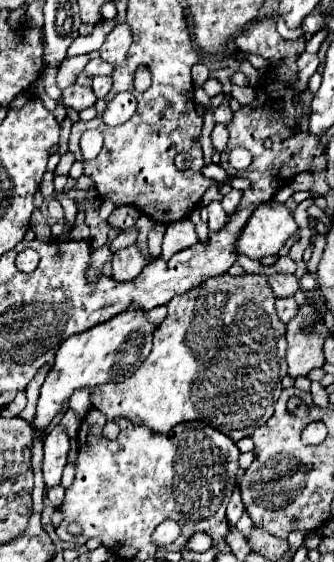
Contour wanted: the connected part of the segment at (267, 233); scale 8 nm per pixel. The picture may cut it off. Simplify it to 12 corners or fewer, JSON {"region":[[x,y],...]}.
{"region":[[260,204],[238,238],[254,260],[276,256],[298,224],[284,204]]}

